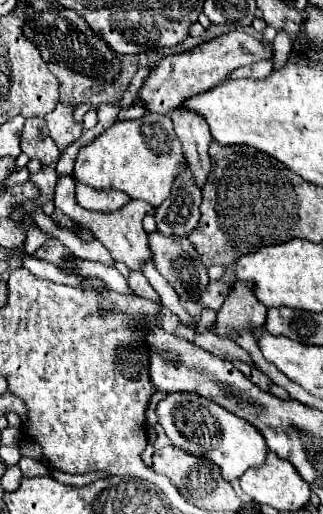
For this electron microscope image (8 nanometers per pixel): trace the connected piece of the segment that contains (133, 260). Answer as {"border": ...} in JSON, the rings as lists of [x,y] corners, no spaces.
{"border":[[[60,176],[60,180],[56,182],[56,200],[54,200],[56,208],[62,210],[66,216],[70,216],[72,220],[90,226],[94,236],[108,248],[108,252],[112,254],[112,258],[116,262],[124,262],[130,270],[142,270],[142,266],[146,262],[152,260],[152,250],[148,246],[148,236],[142,230],[142,218],[146,216],[146,212],[152,212],[154,208],[144,202],[144,200],[132,200],[128,204],[124,204],[124,208],[112,212],[112,214],[100,214],[100,212],[90,212],[80,208],[80,204],[76,204],[76,196],[74,196],[74,178],[72,176]]]}

